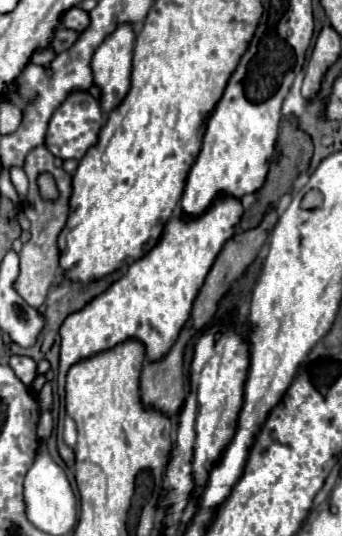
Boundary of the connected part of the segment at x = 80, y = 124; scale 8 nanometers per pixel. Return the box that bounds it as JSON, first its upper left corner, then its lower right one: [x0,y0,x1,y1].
[45,91,103,159]

